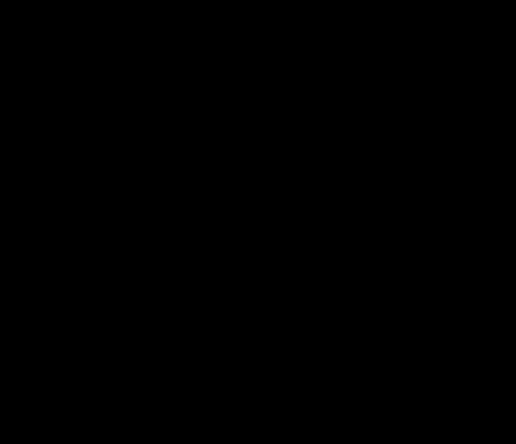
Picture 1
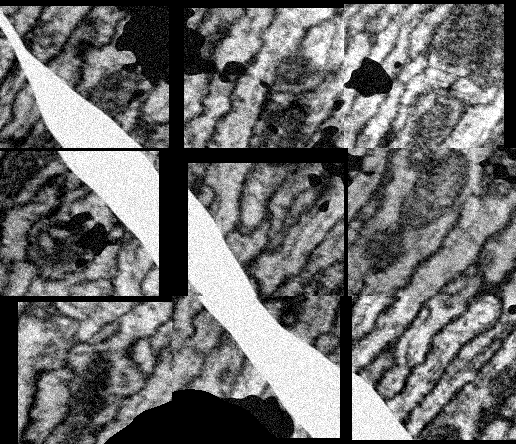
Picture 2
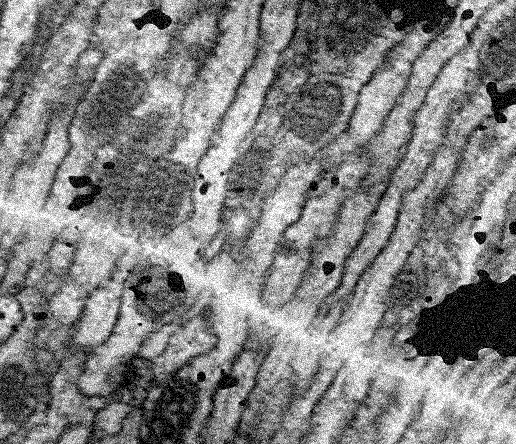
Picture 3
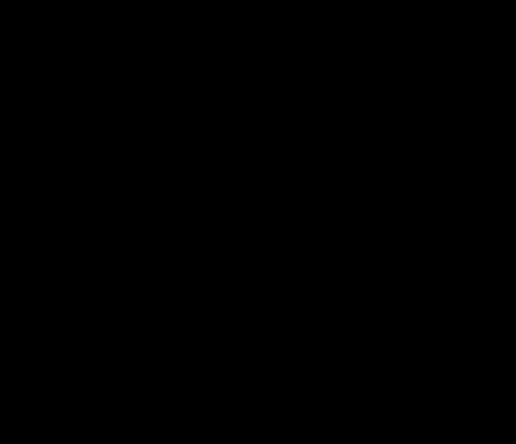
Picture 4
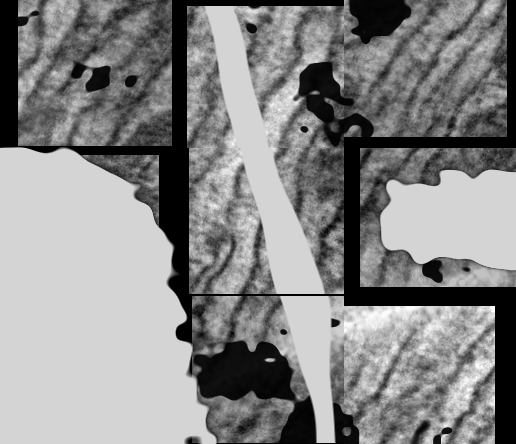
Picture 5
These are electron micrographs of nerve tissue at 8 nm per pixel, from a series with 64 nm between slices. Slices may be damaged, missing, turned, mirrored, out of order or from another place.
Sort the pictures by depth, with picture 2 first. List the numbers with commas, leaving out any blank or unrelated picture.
2, 5, 3

